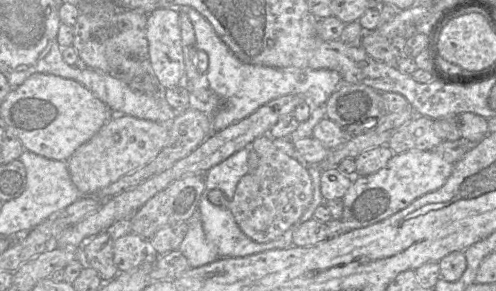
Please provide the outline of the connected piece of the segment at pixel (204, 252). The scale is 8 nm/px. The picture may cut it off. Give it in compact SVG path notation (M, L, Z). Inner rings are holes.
M197 210L186 221L188 230L178 250L186 257L190 268L197 268L220 258L215 246L206 238Z

